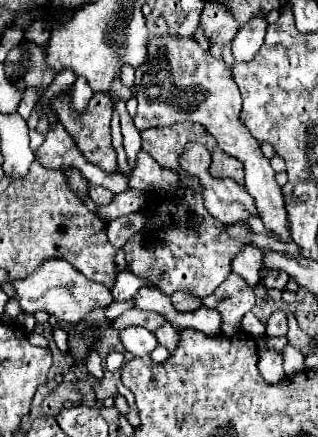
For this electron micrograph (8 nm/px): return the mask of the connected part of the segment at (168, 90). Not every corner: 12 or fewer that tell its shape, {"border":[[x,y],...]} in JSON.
{"border":[[161,34],[135,72],[139,130],[199,122],[245,166],[263,224],[289,242],[285,200],[247,132],[231,68]]}

